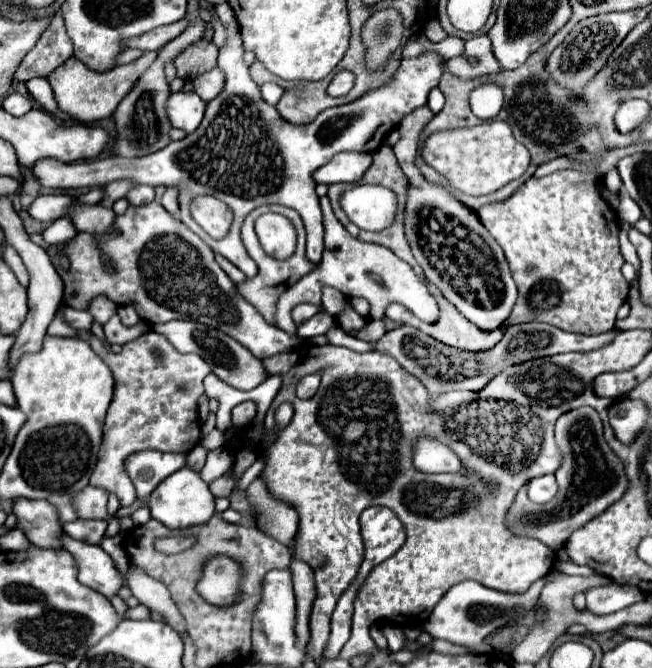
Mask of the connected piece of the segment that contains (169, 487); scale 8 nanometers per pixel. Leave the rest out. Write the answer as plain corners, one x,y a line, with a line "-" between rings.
189,467
175,471
173,475
163,479
155,487
155,491
149,495
149,509
151,509
153,519
159,519
163,525
167,525
171,529
183,529
183,527
191,527
191,525
207,523
207,519
211,519
211,515
215,515
215,503
213,503
209,485
201,479
199,473
195,473

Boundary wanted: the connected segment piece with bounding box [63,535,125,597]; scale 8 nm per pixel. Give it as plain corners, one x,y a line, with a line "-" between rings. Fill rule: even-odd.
63,537
65,549
75,557
79,565
79,581
105,597
113,597
125,585
113,559
99,547
71,537

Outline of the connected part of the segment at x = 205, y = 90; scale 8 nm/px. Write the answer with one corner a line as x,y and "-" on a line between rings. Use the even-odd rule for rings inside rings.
213,69
209,73
199,75
191,83
193,83
193,91
201,95
203,101
211,101
211,97
215,97
219,89
223,89
223,73
219,69

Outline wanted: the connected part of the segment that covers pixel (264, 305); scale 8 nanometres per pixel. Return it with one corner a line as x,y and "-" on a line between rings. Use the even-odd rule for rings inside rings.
261,205
261,207
253,209
253,211
247,215
247,219
245,219
245,223
243,223
243,229
241,229
241,239
243,239
243,245
245,245
247,253
251,255
251,259
255,259
255,263
259,265
259,273
257,273
253,279
245,279
243,283
239,283
239,285
237,285
237,291
265,317
267,323
275,325
275,305
277,305
279,295
281,295
287,287
291,287
293,283
297,283
301,277
305,277
307,273
311,273
311,271
315,269
315,265
305,257
305,227
303,227
303,221
301,221
299,213
297,213
297,211
291,211
289,207
283,207
283,205
-
263,213
293,215
293,225
295,225
295,229
297,229
297,249
295,249
295,253
293,253
289,259
285,259
285,261
273,259
273,257
269,257
269,255
261,249
253,225
255,225
255,219
257,219
259,215
263,215

